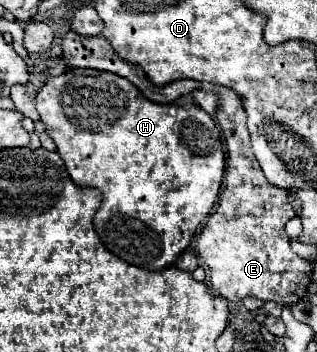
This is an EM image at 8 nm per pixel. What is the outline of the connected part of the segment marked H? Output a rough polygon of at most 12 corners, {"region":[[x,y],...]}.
{"region":[[72,68],[36,110],[102,244],[144,270],[190,246],[224,150],[198,104]]}

